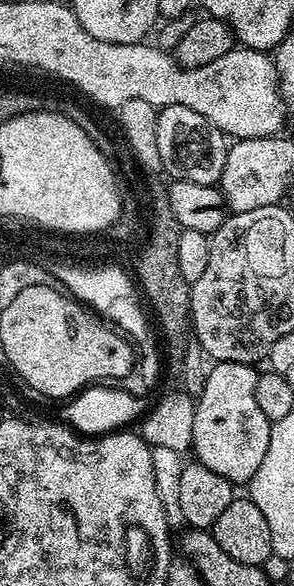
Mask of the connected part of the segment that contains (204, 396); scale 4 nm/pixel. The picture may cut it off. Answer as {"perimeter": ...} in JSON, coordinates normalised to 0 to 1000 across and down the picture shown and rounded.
{"perimeter":[[[741,616],[687,650],[690,671],[663,684],[656,713],[656,778],[731,809],[752,809],[789,828],[837,828],[874,809],[874,795],[915,768],[925,718],[901,713],[874,686],[881,635],[820,618]]]}

